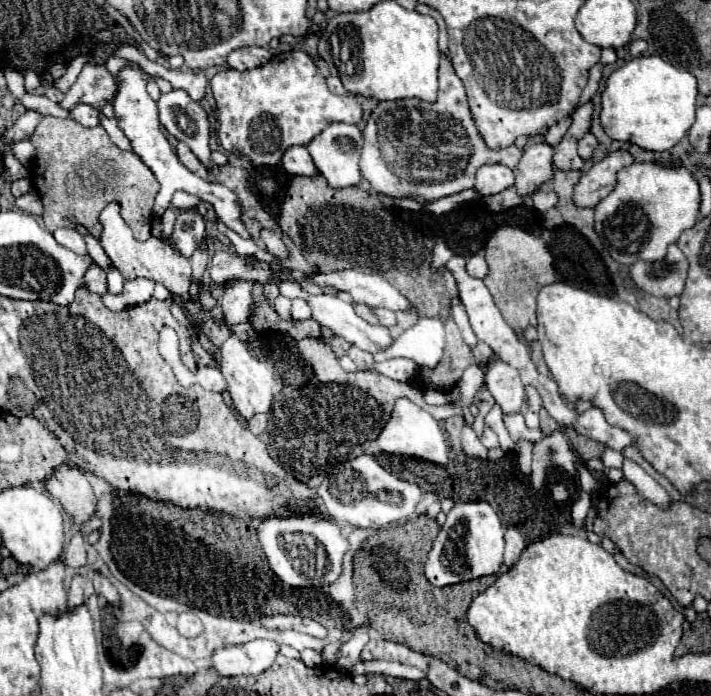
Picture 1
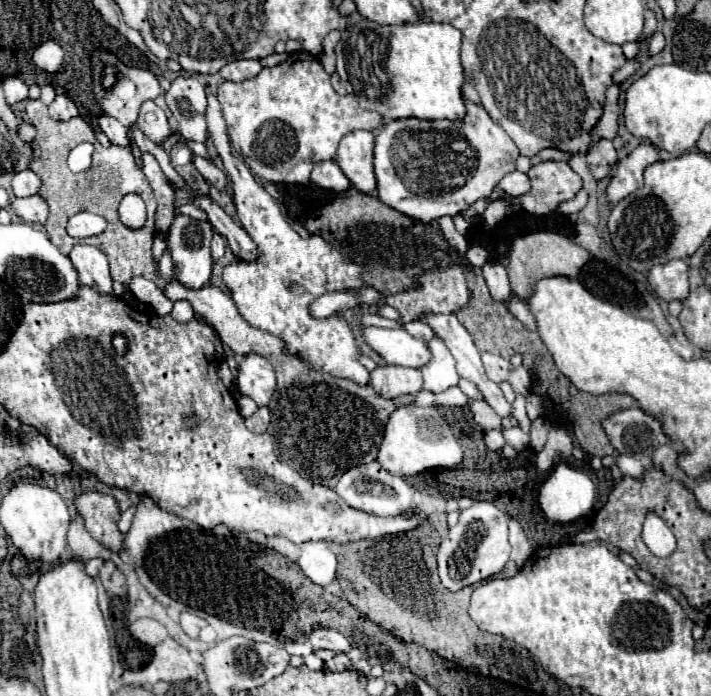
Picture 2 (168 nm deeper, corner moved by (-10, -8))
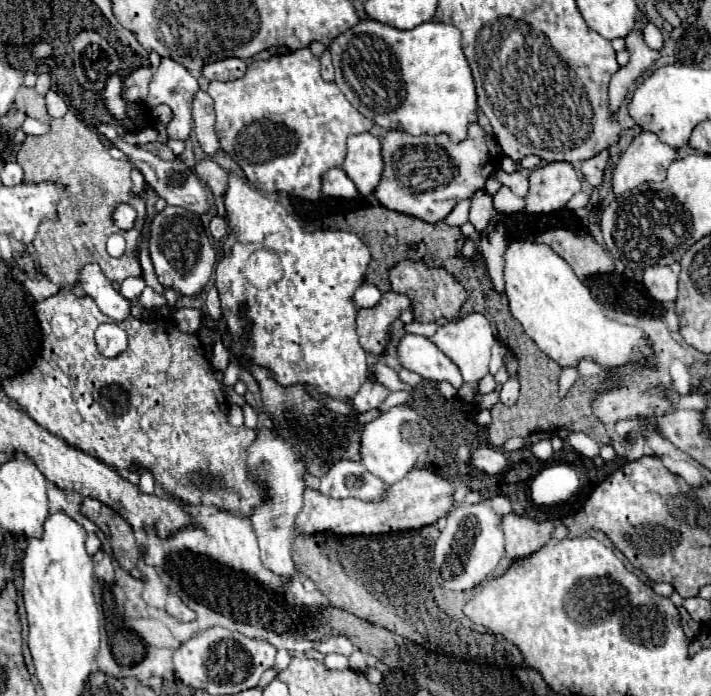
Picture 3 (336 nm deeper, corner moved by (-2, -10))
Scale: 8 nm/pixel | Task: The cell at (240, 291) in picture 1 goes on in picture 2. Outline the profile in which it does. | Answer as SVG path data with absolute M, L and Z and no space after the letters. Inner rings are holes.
M209 94L207 100L209 106L205 118L209 138L213 140L217 154L223 160L225 170L233 182L233 202L241 226L257 244L259 254L257 260L239 260L223 268L223 282L229 288L239 314L253 328L279 336L287 346L287 350L283 350L285 354L299 356L313 368L335 377L349 378L359 386L369 384L369 372L359 362L360 353L355 344L351 324L339 314L333 314L329 318L313 318L309 316L309 306L321 294L347 288L361 288L363 274L371 272L373 264L355 264L319 234L301 238L289 226L279 203L255 180L255 176L249 172L249 166L233 154L219 100L213 94Z

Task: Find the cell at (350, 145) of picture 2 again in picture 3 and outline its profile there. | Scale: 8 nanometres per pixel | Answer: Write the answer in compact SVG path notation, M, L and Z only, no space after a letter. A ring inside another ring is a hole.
M367 132L349 136L345 162L341 164L341 168L355 182L359 194L369 196L377 188L383 172L379 138Z

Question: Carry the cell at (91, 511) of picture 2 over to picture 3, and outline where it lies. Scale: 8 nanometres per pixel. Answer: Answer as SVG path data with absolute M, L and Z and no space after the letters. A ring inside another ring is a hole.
M83 498L81 514L87 516L91 522L95 522L95 526L107 538L111 538L111 548L113 548L115 558L121 564L121 568L127 570L131 576L141 578L141 572L135 568L135 562L141 556L141 552L137 550L139 546L135 542L133 528L117 512L113 512L107 504L103 504L95 498Z

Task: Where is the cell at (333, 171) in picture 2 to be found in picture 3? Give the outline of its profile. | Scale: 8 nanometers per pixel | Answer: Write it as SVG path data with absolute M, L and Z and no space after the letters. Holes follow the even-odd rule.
M331 168L323 174L323 196L357 198L357 188L341 168Z

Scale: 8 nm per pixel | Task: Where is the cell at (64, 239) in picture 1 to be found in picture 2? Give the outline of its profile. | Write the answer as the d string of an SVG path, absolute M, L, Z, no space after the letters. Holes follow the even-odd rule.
M79 244L71 250L69 258L83 286L91 286L93 290L99 290L99 294L113 296L113 278L109 274L107 256L99 248Z

